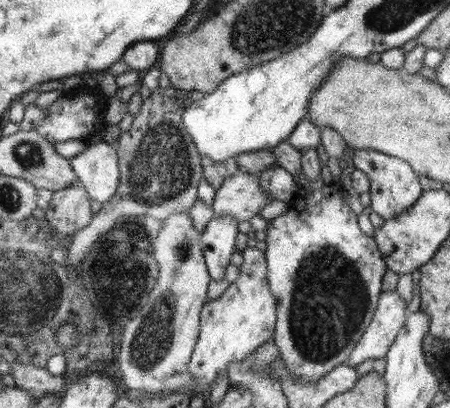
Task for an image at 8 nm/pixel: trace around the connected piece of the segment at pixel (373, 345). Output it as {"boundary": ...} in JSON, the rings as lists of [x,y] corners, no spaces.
{"boundary":[[[384,291],[371,323],[351,351],[347,365],[357,367],[366,360],[385,358],[407,315],[407,305],[397,291]]]}

